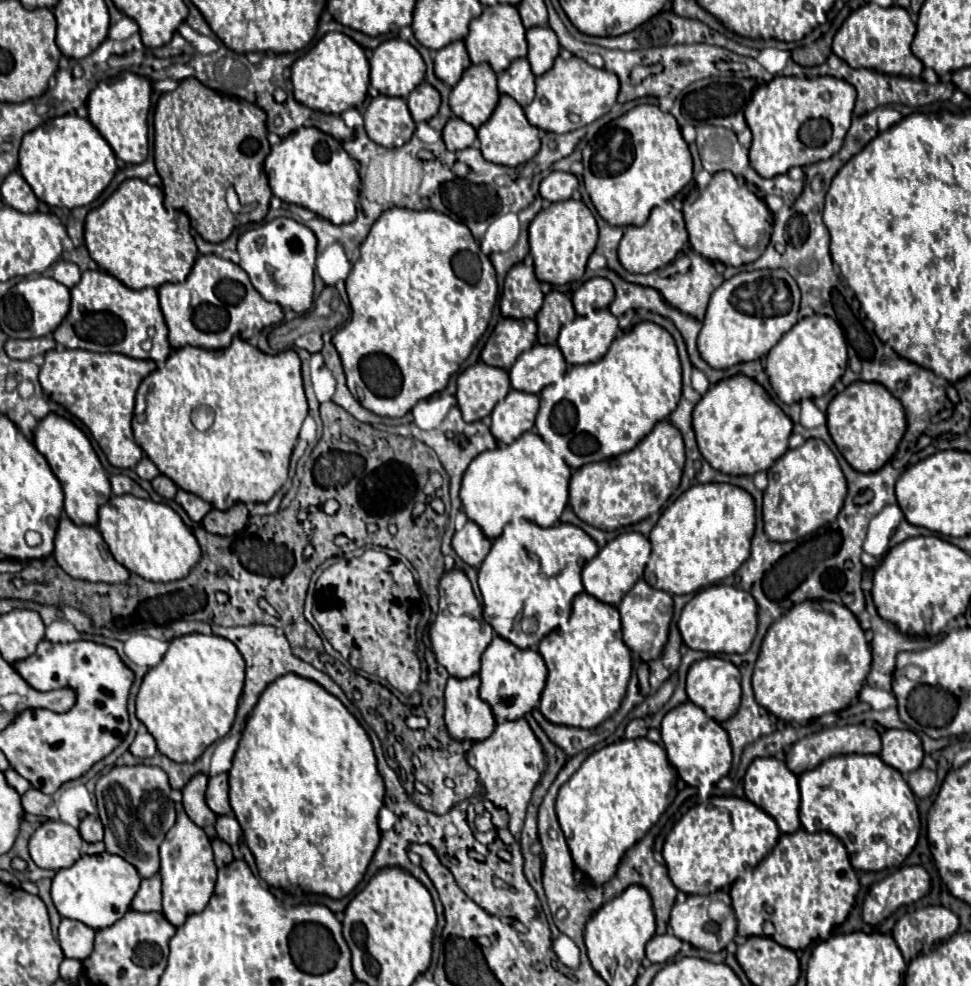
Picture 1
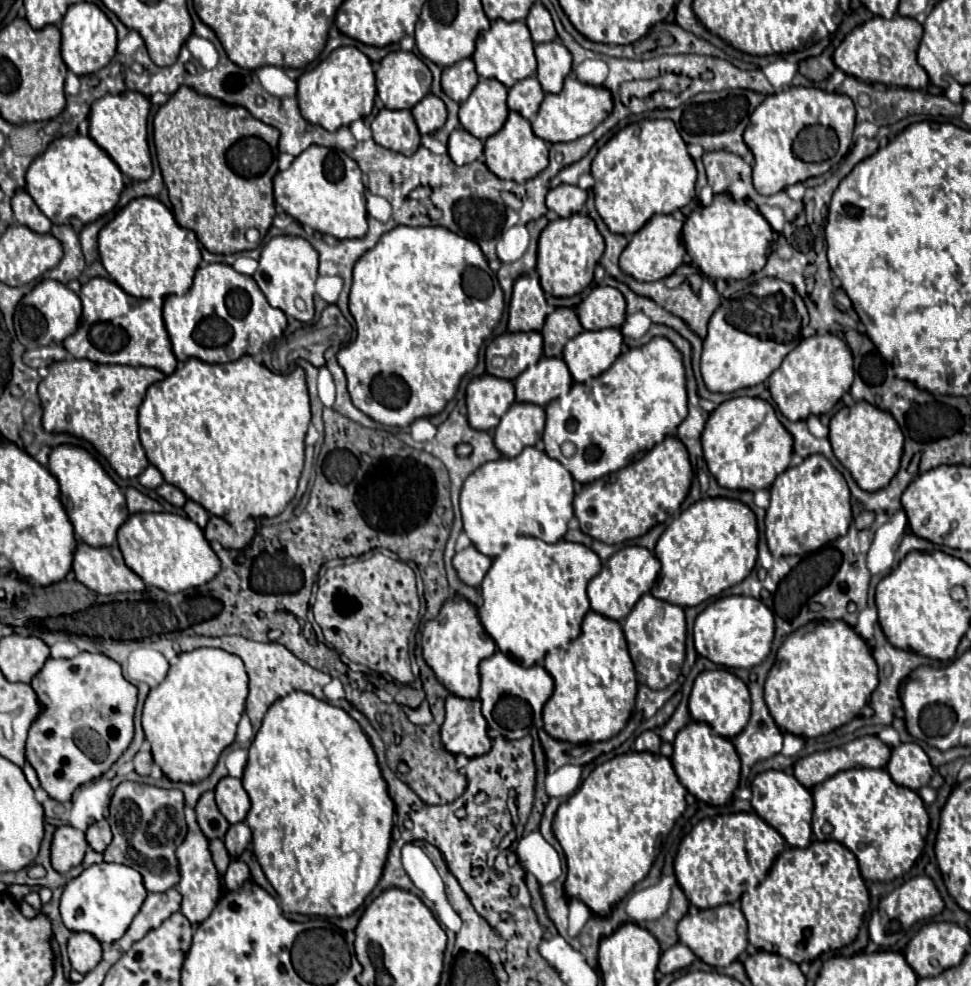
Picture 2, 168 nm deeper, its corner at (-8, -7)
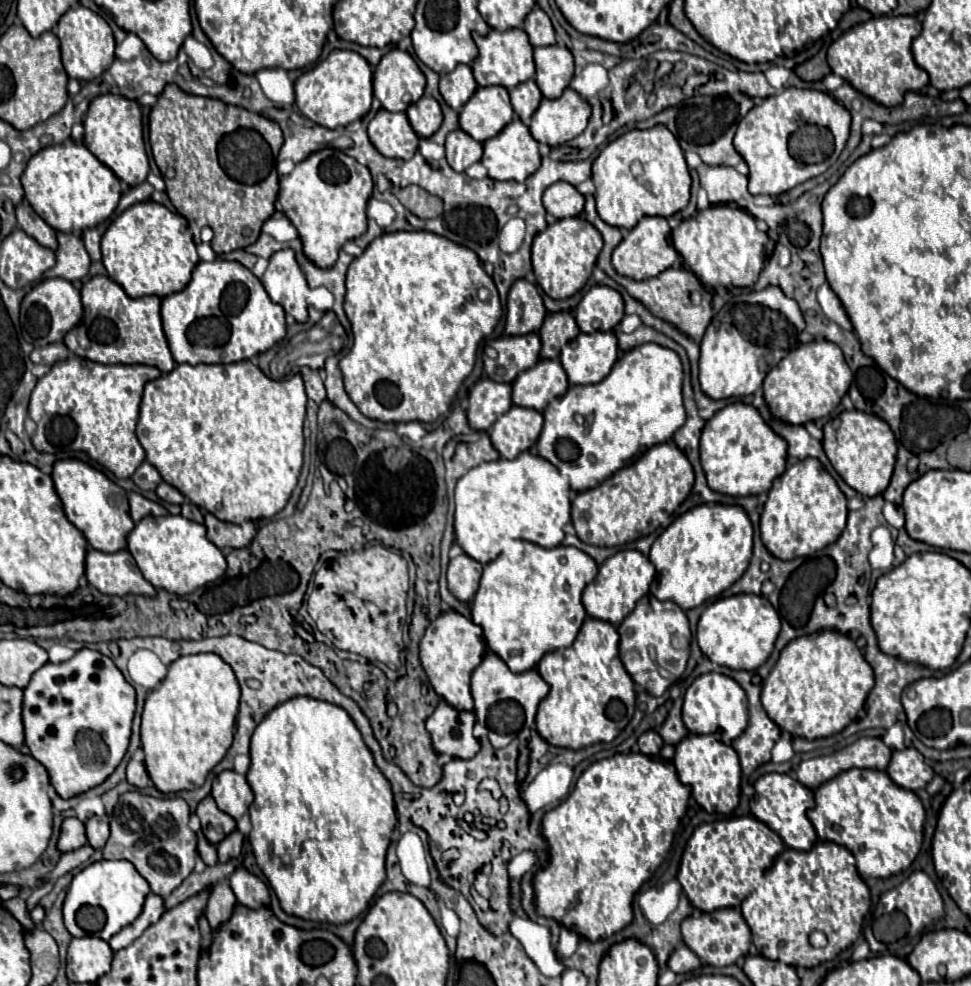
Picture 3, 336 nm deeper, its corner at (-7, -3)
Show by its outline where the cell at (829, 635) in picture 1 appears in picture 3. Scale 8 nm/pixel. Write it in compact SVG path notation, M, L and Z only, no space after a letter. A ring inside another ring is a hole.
M820 631L816 637L798 637L790 641L782 653L774 669L764 681L762 687L762 707L768 717L790 735L814 741L822 737L830 737L840 733L846 725L850 725L858 711L862 709L866 695L874 687L874 673L872 667L862 657L860 649L842 633L836 631Z

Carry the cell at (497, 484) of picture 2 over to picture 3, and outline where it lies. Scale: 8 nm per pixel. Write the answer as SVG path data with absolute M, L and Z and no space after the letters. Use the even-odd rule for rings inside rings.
M524 451L512 461L498 459L470 469L462 479L458 479L454 499L456 499L454 513L456 545L460 545L468 557L476 559L482 565L494 561L500 555L504 541L508 539L530 541L546 549L558 547L564 539L564 525L570 521L570 485L552 463L530 451Z

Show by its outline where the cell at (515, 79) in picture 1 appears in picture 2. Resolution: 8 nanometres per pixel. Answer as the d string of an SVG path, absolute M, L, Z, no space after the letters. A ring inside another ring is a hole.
M527 77L509 89L507 105L511 111L521 113L525 119L533 119L535 113L539 111L543 97L545 97L545 91L537 81L537 77Z

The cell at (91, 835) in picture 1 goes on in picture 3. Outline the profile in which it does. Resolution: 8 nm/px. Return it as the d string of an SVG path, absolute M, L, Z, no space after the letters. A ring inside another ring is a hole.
M94 815L86 821L86 837L88 837L88 843L94 847L94 849L102 849L110 837L110 825L108 825L108 815Z

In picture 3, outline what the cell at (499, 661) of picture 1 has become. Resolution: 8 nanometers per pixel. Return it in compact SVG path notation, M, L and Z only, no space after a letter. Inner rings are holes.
M488 653L482 663L474 669L472 681L470 681L470 691L474 699L474 715L476 721L484 727L488 727L488 739L494 749L506 747L518 733L528 727L532 729L536 709L540 701L548 695L548 683L538 675L538 671L530 669L524 673L512 673L498 655Z

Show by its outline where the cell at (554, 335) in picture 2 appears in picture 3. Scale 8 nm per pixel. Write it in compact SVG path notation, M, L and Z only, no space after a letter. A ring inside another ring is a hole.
M568 311L548 313L542 329L538 331L542 339L540 359L558 359L560 349L580 333L574 317Z

